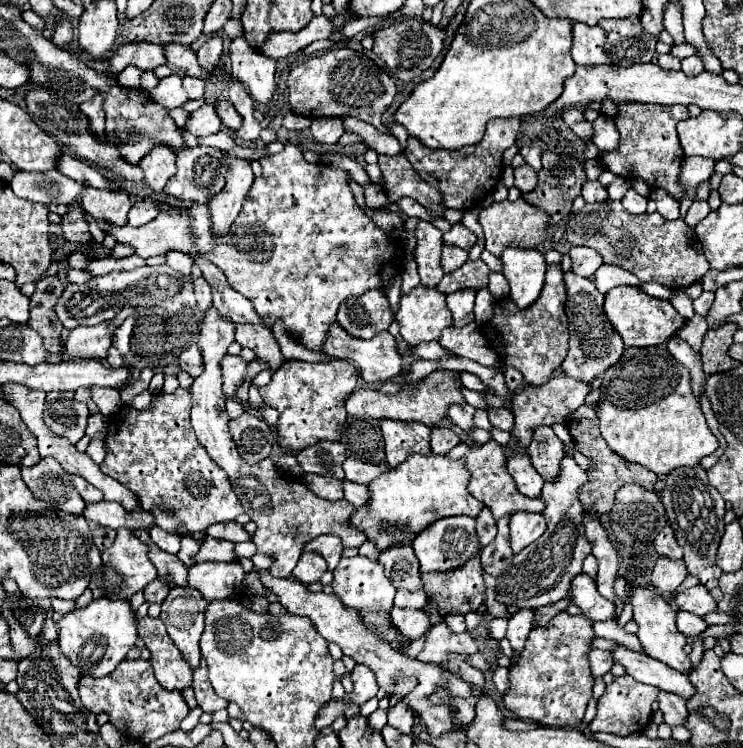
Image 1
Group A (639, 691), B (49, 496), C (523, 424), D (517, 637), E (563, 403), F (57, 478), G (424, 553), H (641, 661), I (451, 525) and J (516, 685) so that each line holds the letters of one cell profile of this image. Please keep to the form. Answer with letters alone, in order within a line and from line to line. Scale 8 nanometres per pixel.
A
B F
C E
D
G I
H
J

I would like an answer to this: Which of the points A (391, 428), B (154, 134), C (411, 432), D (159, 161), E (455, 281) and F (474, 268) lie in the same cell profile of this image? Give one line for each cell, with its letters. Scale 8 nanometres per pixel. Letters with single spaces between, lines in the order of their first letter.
A C
B
D
E F

